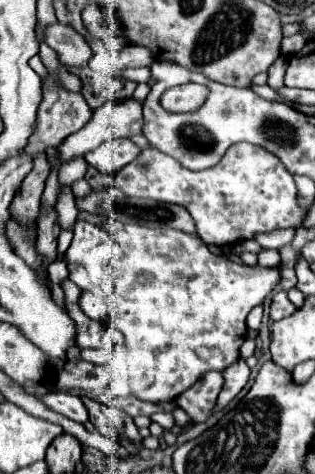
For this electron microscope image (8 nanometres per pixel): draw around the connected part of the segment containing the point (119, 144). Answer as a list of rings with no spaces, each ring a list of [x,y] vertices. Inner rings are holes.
[[[114,138],[102,142],[98,148],[84,154],[84,160],[102,174],[114,176],[120,168],[130,164],[140,154],[140,148],[128,138]]]

